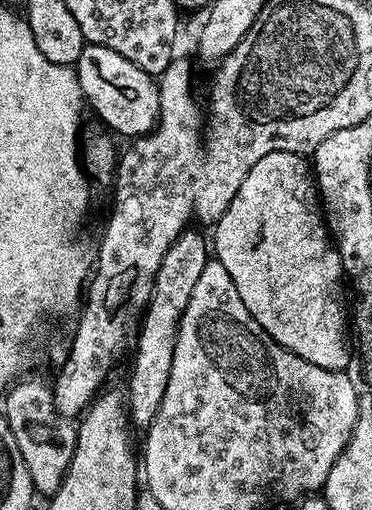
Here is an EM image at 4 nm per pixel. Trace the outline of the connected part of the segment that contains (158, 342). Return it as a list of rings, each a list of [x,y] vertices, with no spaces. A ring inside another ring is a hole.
[[[189,227],[170,243],[170,251],[162,255],[162,263],[158,266],[158,275],[154,275],[154,291],[144,309],[138,328],[134,333],[134,348],[132,353],[132,367],[128,371],[128,389],[126,388],[126,408],[128,419],[140,431],[146,431],[152,425],[154,415],[158,415],[158,407],[162,407],[162,395],[166,395],[166,383],[170,383],[170,367],[174,367],[174,343],[178,343],[178,327],[182,319],[182,311],[186,311],[186,303],[190,303],[190,295],[198,284],[202,270],[210,259],[210,245],[204,242],[200,233]]]

